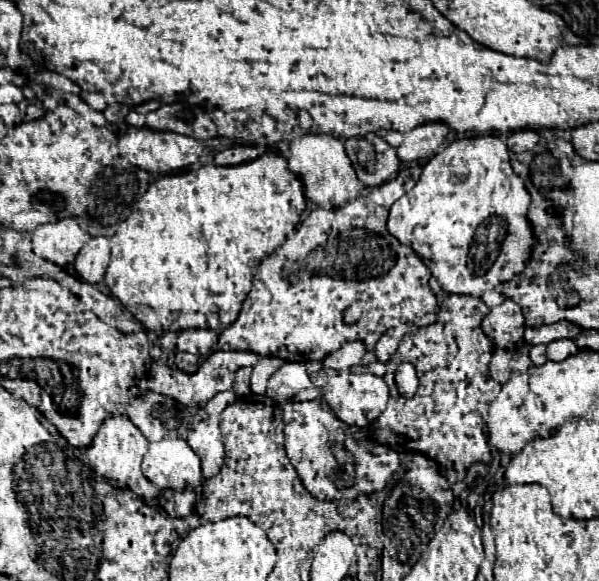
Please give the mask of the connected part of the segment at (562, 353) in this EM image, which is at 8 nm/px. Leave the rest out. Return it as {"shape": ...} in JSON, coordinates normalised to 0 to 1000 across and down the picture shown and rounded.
{"shape":[[[923,585],[910,596],[910,616],[913,620],[940,620],[943,613],[963,606],[963,596],[953,585]]]}

